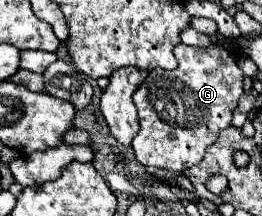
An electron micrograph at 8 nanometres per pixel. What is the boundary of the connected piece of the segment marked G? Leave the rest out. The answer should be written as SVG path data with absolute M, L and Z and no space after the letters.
M178 43L174 57L178 61L174 71L152 71L132 95L140 123L138 135L132 139L132 149L144 167L180 173L200 163L212 139L230 127L232 111L244 93L244 73L238 67L236 53L222 45L200 49Z

